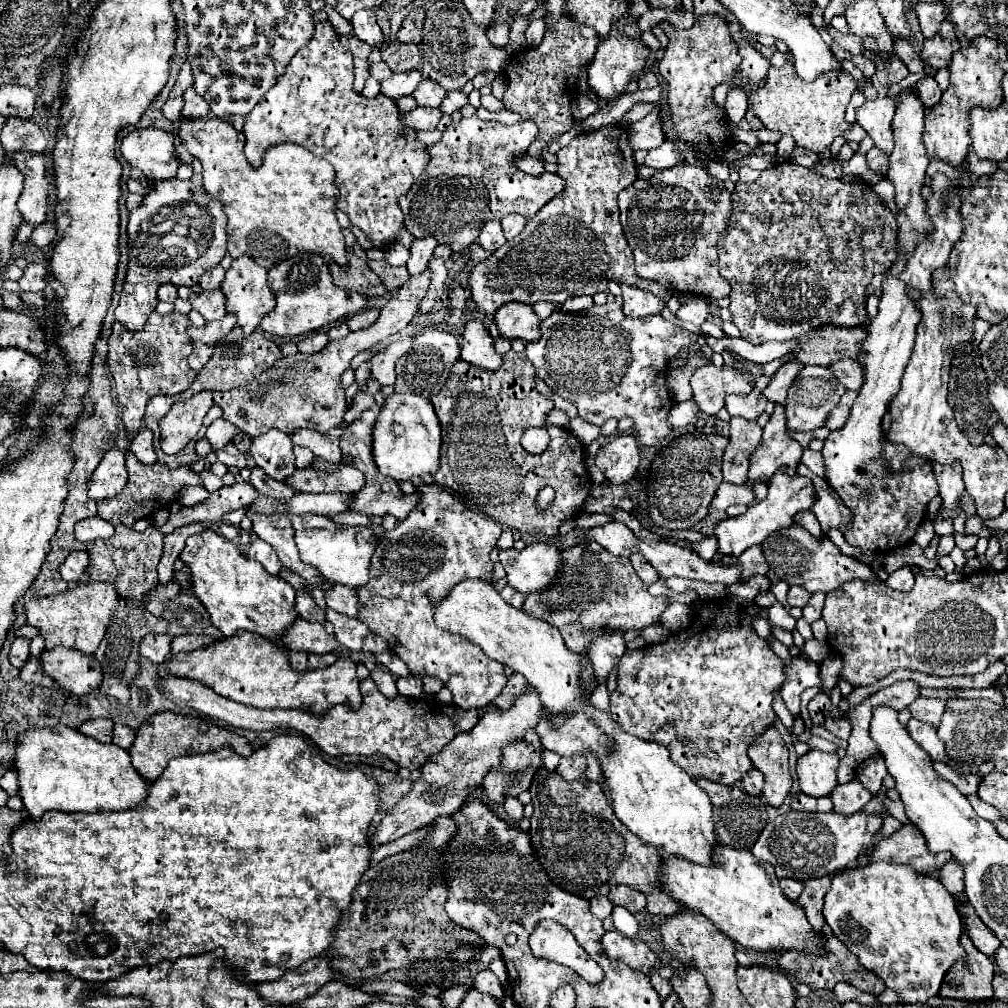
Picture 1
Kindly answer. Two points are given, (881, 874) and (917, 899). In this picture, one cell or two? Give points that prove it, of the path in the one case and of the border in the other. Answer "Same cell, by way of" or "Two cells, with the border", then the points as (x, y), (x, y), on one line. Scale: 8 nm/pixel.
Same cell, by way of (904, 878)

